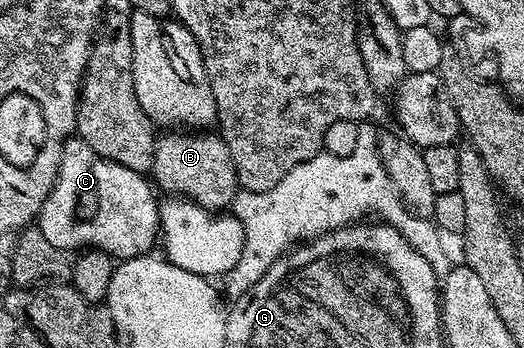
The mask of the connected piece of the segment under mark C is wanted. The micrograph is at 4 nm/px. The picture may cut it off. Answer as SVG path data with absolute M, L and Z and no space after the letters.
M74 139L67 144L66 151L62 154L58 182L54 184L54 190L48 199L44 199L42 210L36 218L36 226L49 243L63 251L82 251L89 247L94 251L109 253L115 259L140 257L149 254L153 250L150 248L156 245L160 237L160 201L159 198L154 198L154 193L156 194L155 186L143 174L104 159L81 139Z

